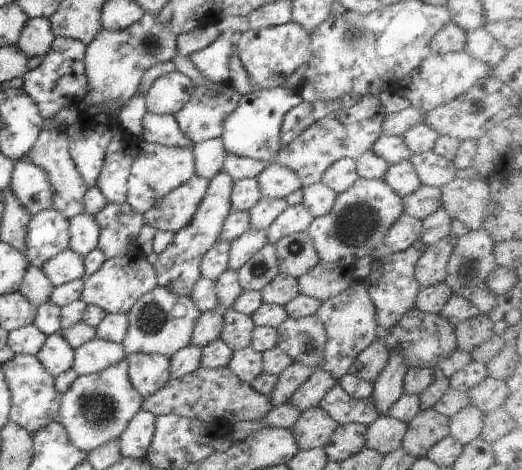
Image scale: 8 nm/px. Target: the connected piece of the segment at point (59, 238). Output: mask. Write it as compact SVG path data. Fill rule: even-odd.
M53 207L31 215L26 231L25 256L36 268L69 248L69 220Z

